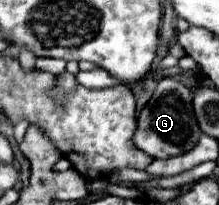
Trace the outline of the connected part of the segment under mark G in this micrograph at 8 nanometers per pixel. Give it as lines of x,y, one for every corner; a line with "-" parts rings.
164,77
158,81
154,95
144,105
142,113
138,113
138,127
134,131
134,145
142,149
152,159
170,159
174,155
182,155
194,149
202,131
192,111
192,91
184,87
174,77

